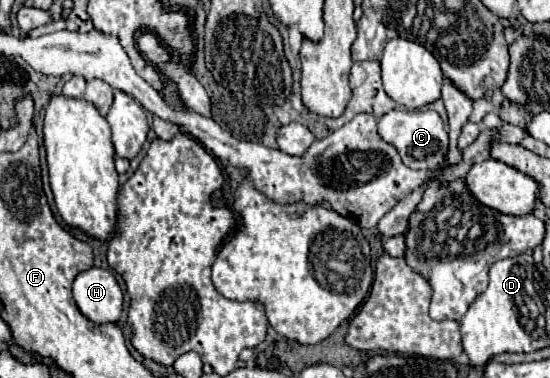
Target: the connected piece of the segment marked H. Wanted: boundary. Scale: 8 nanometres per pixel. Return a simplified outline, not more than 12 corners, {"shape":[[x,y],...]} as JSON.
{"shape":[[82,272],[72,290],[94,324],[118,322],[122,290],[112,272]]}

